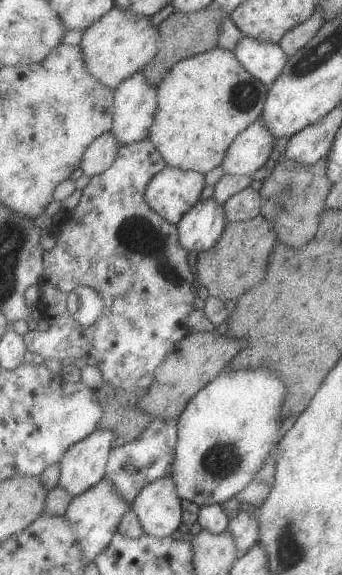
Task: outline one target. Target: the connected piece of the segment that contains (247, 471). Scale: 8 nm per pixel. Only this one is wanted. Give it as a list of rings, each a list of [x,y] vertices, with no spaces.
[[[247,368],[247,370],[224,370],[216,375],[208,384],[205,384],[193,398],[191,398],[186,409],[179,414],[176,420],[176,438],[173,461],[171,462],[170,478],[174,480],[175,491],[180,500],[189,501],[201,506],[209,506],[209,504],[221,504],[229,498],[237,496],[237,494],[251,481],[265,462],[265,458],[274,452],[278,440],[281,439],[281,422],[279,422],[279,414],[281,414],[281,404],[283,404],[283,396],[285,396],[285,386],[279,382],[279,378],[275,374],[271,374],[267,368],[259,370],[259,368]]]

